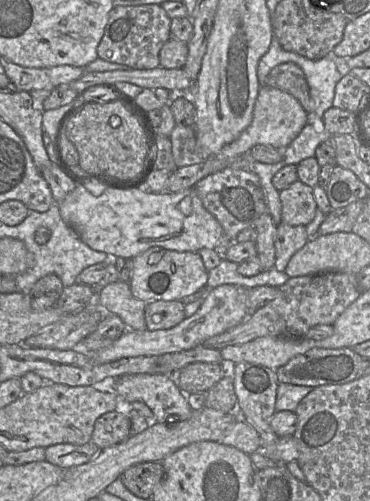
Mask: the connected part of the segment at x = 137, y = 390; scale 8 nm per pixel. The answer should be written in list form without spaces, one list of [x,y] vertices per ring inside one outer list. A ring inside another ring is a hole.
[[[128,374],[119,378],[105,378],[103,381],[92,385],[101,392],[114,392],[120,406],[139,401],[145,403],[155,416],[155,421],[165,423],[169,415],[178,416],[179,421],[187,420],[193,413],[187,402],[187,395],[177,386],[174,376],[168,374]]]

